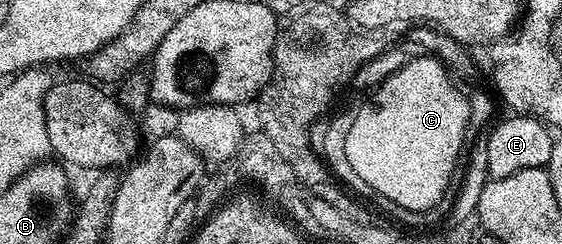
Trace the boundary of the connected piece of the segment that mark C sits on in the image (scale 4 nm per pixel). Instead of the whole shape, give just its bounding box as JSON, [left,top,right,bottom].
[350,55,469,214]

